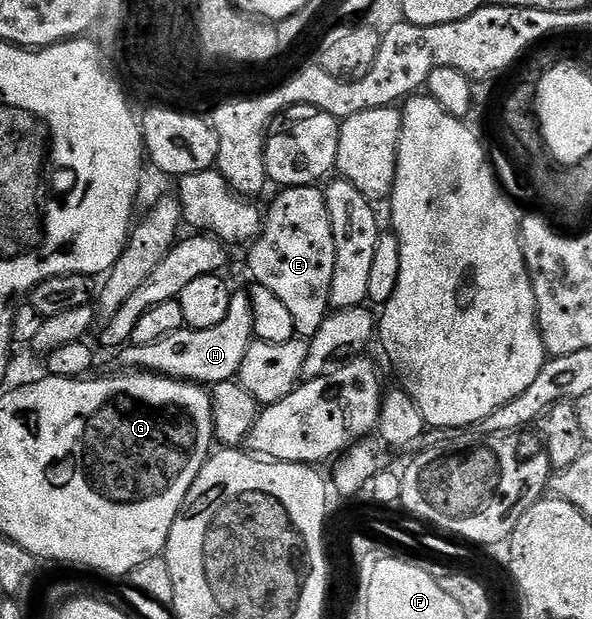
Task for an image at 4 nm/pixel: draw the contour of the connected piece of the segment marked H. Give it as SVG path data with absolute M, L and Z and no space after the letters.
M239 291L233 293L231 307L227 311L227 319L210 329L183 328L175 331L175 335L167 335L167 339L159 339L159 343L147 343L146 345L130 344L120 350L119 356L126 370L158 373L161 377L173 377L177 381L194 381L197 385L216 387L224 381L234 380L243 363L243 355L247 355L247 347L254 340L253 312L251 311L251 299L248 292Z

